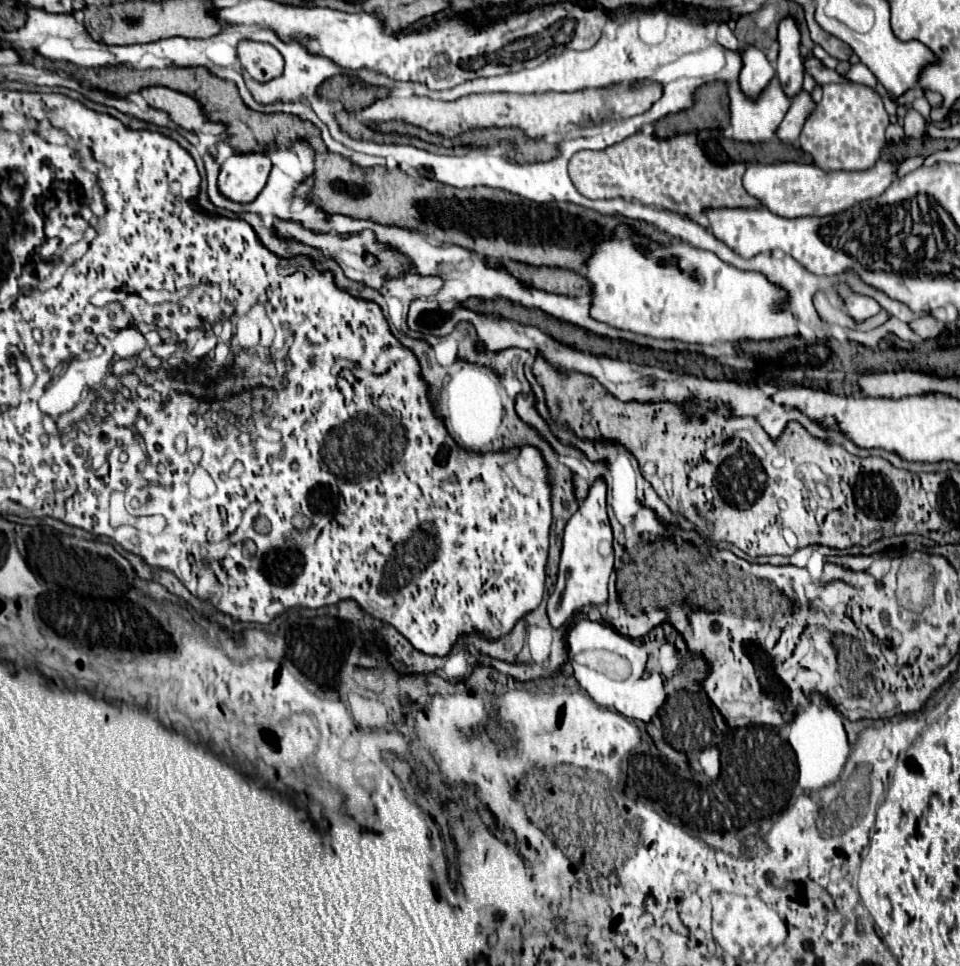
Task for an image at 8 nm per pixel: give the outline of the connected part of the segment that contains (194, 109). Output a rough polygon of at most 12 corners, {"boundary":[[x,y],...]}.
{"boundary":[[143,87],[143,99],[183,129],[225,137],[199,99],[169,89]]}

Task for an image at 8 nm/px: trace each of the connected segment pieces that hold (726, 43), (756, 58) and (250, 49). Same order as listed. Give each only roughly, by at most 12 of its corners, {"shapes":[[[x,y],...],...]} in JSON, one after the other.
{"shapes":[[[719,23],[717,41],[727,49],[739,49],[739,41],[727,23]],[[753,45],[743,51],[741,89],[757,97],[775,69]],[[241,41],[237,57],[255,81],[283,71],[281,53],[269,43]]]}

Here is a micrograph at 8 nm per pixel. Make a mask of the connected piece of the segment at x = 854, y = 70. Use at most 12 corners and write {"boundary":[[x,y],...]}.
{"boundary":[[862,63],[851,65],[847,79],[877,87],[877,77]]}

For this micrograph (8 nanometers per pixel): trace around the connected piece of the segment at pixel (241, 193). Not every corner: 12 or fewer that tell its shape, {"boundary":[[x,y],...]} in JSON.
{"boundary":[[235,153],[221,163],[219,191],[251,203],[267,183],[265,153]]}

